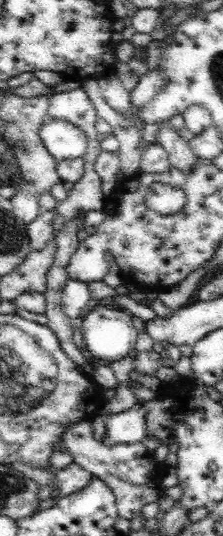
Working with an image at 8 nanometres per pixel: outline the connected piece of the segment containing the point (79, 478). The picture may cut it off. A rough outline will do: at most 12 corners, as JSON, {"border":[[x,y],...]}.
{"border":[[51,460],[41,469],[54,475],[48,484],[54,496],[82,490],[93,475],[72,462],[55,468]]}

